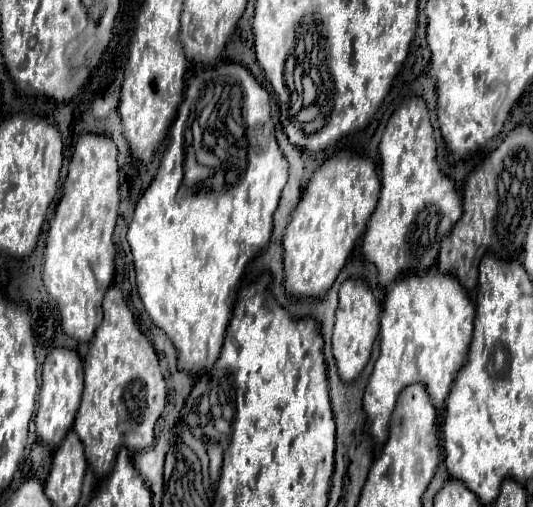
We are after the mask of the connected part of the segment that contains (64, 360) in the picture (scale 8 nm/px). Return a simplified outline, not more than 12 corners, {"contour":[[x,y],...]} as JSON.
{"contour":[[68,347],[42,369],[36,433],[52,449],[72,427],[84,367]]}

